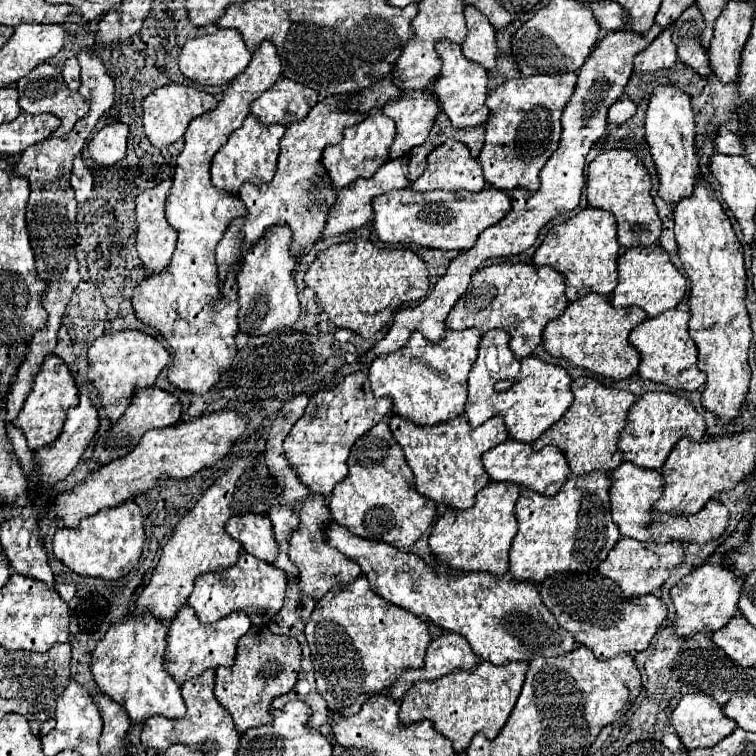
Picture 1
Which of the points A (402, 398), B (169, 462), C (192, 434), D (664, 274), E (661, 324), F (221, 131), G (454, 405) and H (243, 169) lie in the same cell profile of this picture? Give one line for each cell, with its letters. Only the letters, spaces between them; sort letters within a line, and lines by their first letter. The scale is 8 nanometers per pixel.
A G
B C
D
E
F
H

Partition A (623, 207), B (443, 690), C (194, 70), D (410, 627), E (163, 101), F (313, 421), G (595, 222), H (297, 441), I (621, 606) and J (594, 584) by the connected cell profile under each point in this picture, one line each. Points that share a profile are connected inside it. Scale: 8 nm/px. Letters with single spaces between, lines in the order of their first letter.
A
B
C
D
E
F H
G
I J

